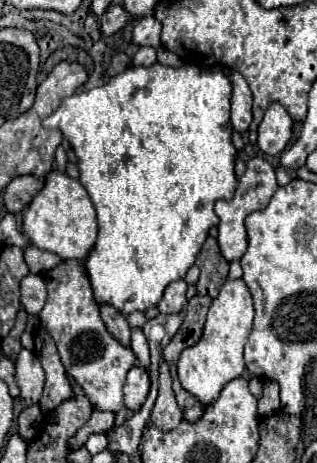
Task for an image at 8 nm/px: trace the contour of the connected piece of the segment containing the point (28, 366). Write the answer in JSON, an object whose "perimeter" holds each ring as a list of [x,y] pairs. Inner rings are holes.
{"perimeter":[[[20,350],[16,360],[16,382],[20,388],[20,396],[26,400],[26,404],[36,404],[44,386],[44,370],[34,352]]]}

